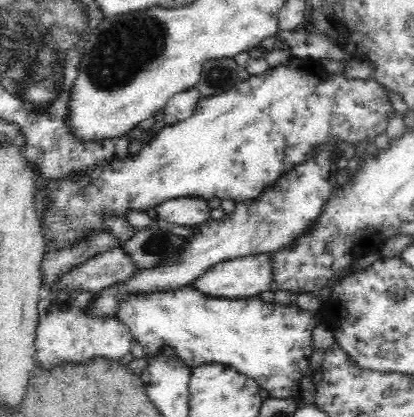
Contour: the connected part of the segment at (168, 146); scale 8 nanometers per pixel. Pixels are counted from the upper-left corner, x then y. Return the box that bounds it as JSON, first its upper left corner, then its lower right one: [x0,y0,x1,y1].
[40,65,393,252]

